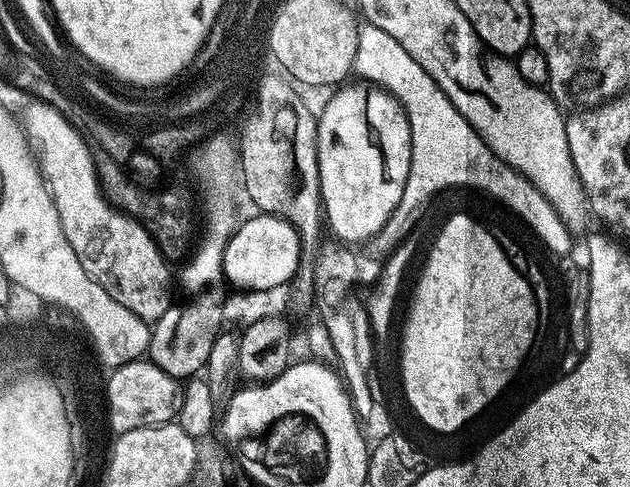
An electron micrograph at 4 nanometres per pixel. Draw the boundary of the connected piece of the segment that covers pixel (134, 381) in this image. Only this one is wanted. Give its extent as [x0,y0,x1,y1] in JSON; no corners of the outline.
[105,359,183,435]

